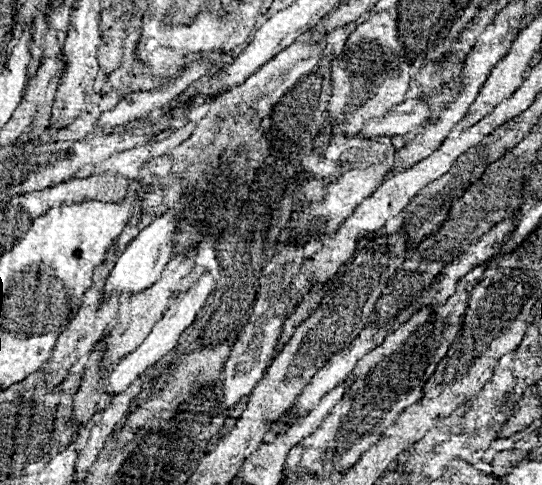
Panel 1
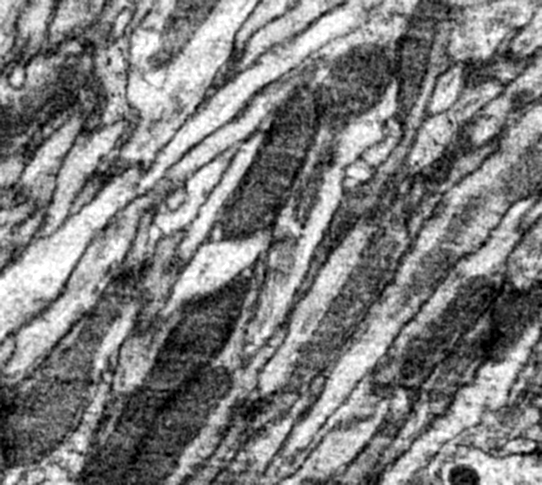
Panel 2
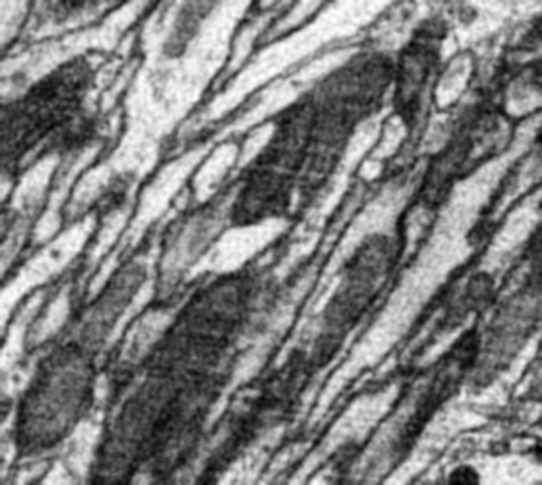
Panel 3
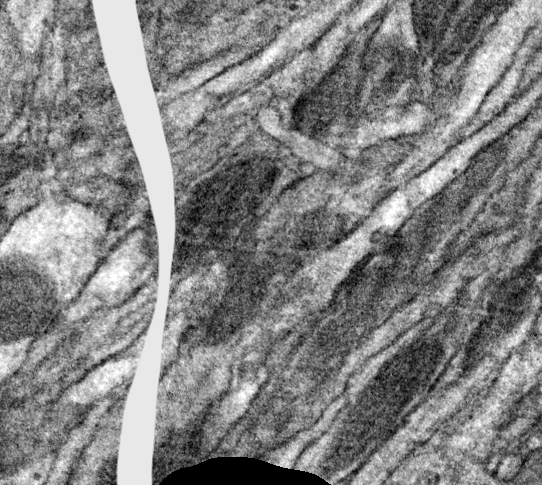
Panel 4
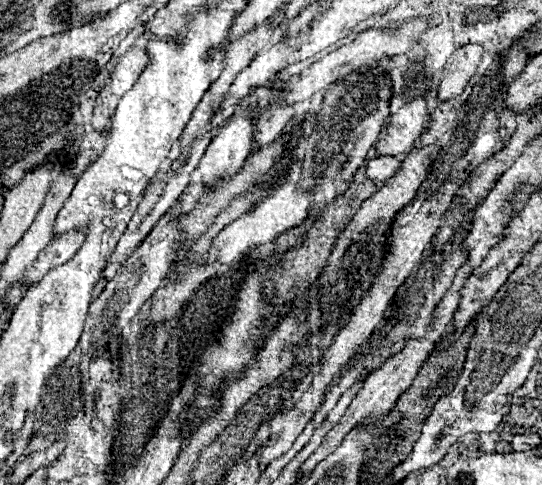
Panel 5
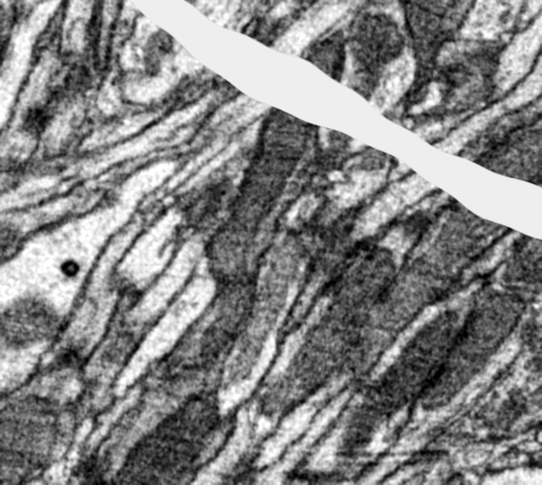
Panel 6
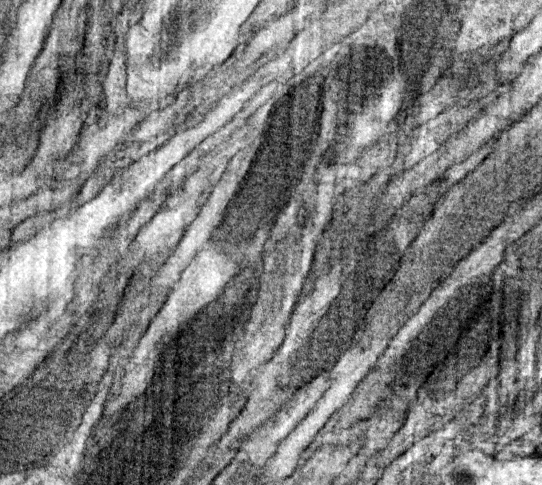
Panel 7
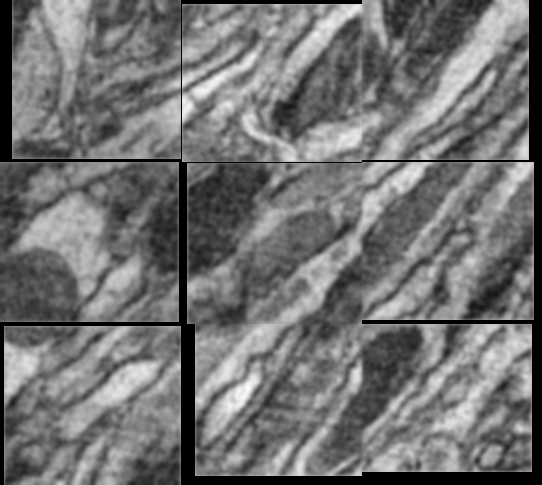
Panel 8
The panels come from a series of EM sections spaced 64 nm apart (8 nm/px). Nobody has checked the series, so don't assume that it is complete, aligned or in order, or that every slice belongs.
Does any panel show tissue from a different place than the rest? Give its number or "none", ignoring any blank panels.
none

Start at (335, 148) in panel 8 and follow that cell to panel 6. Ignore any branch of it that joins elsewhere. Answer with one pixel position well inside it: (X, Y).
(432, 96)

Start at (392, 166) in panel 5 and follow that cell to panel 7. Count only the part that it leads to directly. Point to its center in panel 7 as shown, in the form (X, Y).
(351, 171)

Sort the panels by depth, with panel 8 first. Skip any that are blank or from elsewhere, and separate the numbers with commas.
8, 4, 1, 6, 7, 2, 3, 5

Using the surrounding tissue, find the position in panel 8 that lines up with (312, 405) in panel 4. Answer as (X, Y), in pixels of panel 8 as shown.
(313, 396)

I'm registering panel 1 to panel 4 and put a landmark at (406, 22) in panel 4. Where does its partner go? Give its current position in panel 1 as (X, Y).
(390, 23)

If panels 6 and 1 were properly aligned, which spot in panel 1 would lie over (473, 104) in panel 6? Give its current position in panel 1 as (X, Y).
(468, 114)

